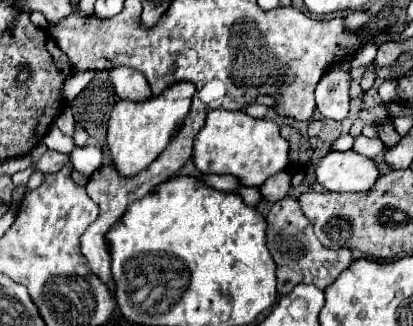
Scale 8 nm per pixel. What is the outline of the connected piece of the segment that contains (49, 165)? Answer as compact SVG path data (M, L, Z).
M46 151L46 153L42 155L42 159L38 161L36 169L42 171L42 173L56 173L56 171L60 171L68 161L70 161L70 155L66 155L66 153Z

